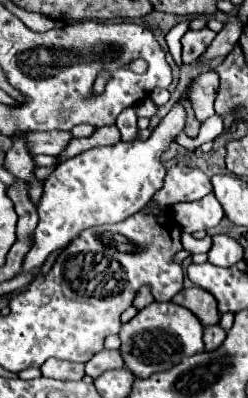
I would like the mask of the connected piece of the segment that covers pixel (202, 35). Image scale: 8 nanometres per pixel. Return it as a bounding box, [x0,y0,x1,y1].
[181,28,215,64]

